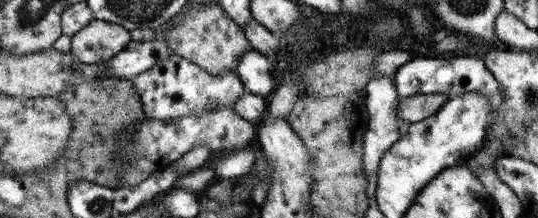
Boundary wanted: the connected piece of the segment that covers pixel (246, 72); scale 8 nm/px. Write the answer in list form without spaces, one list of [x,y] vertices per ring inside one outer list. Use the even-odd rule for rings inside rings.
[[[253,49],[242,56],[241,63],[235,70],[244,84],[245,91],[256,96],[266,97],[276,84],[274,66],[268,62],[268,57]]]

